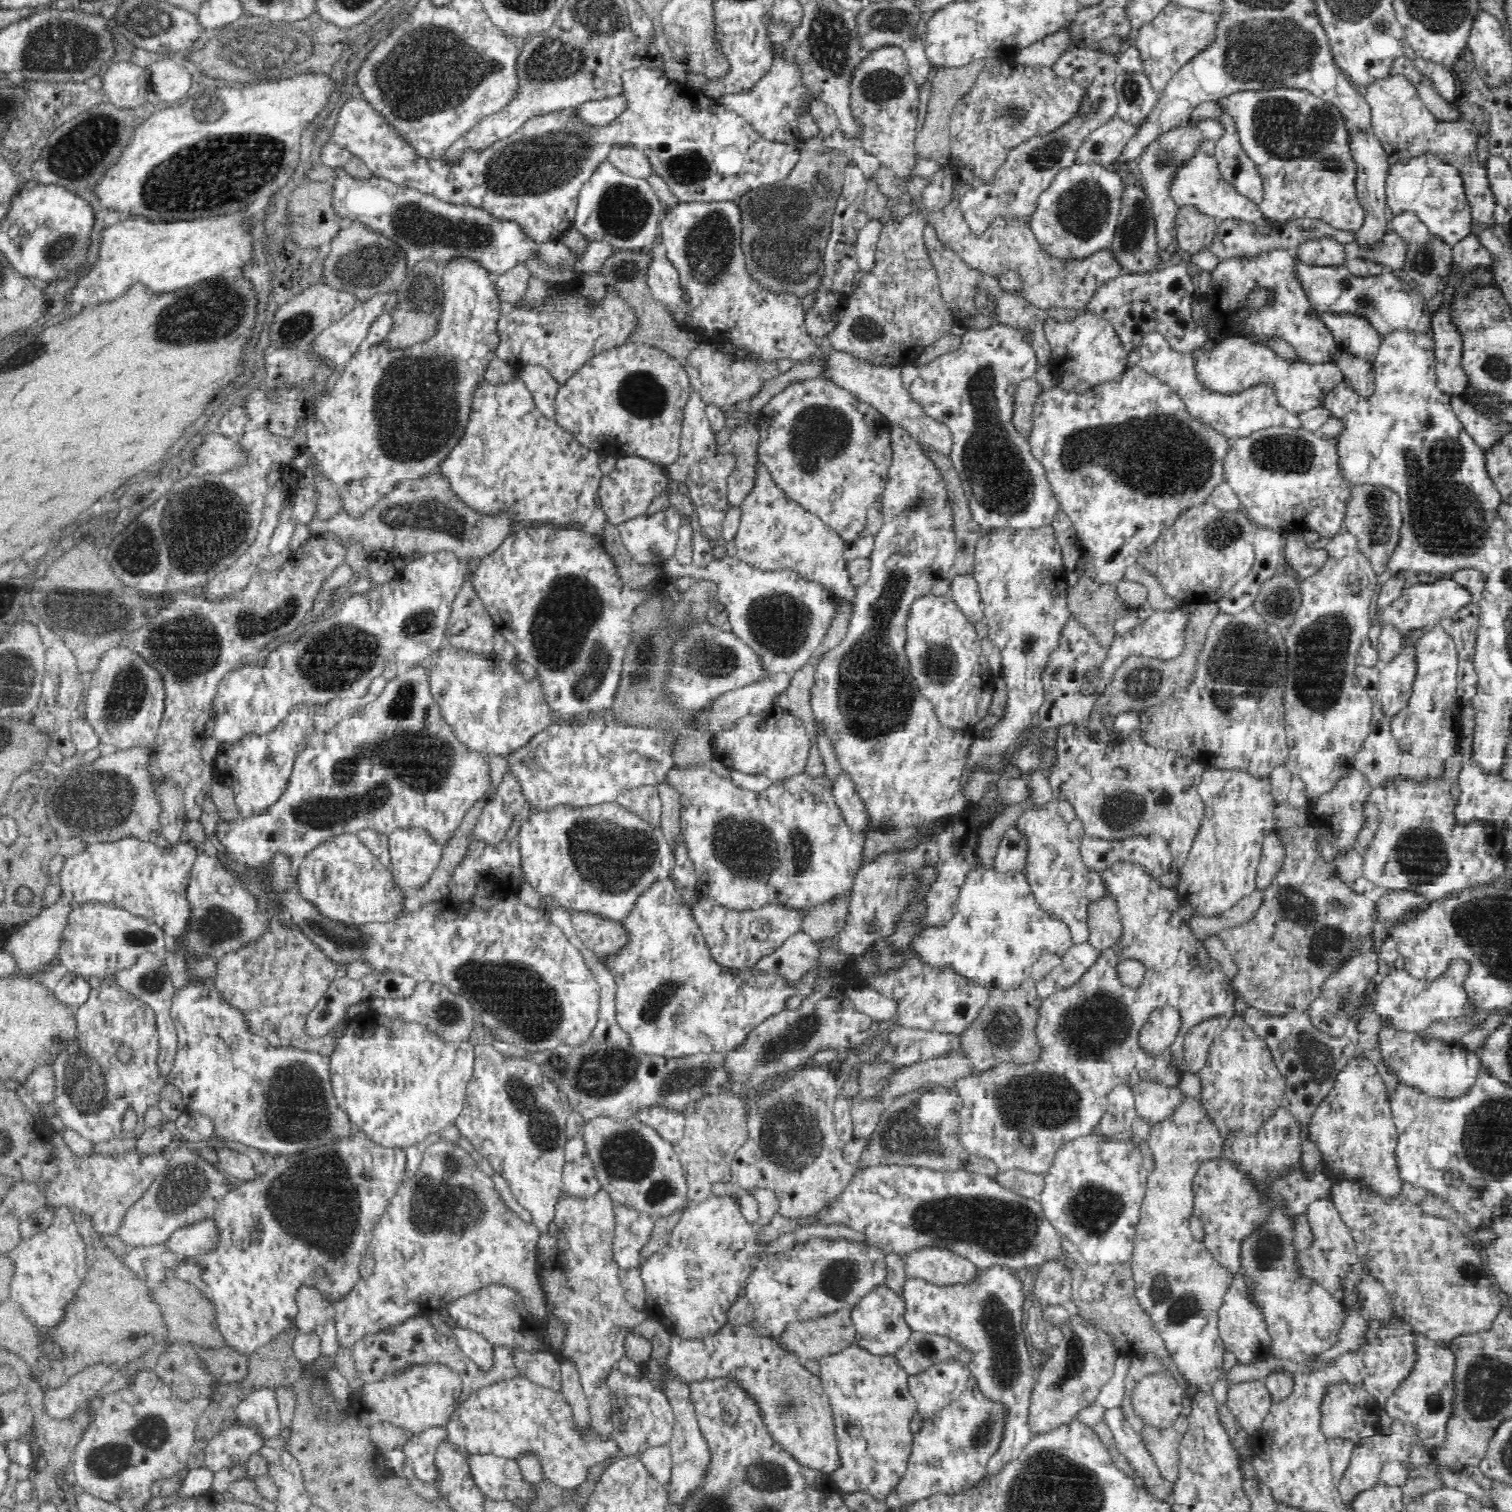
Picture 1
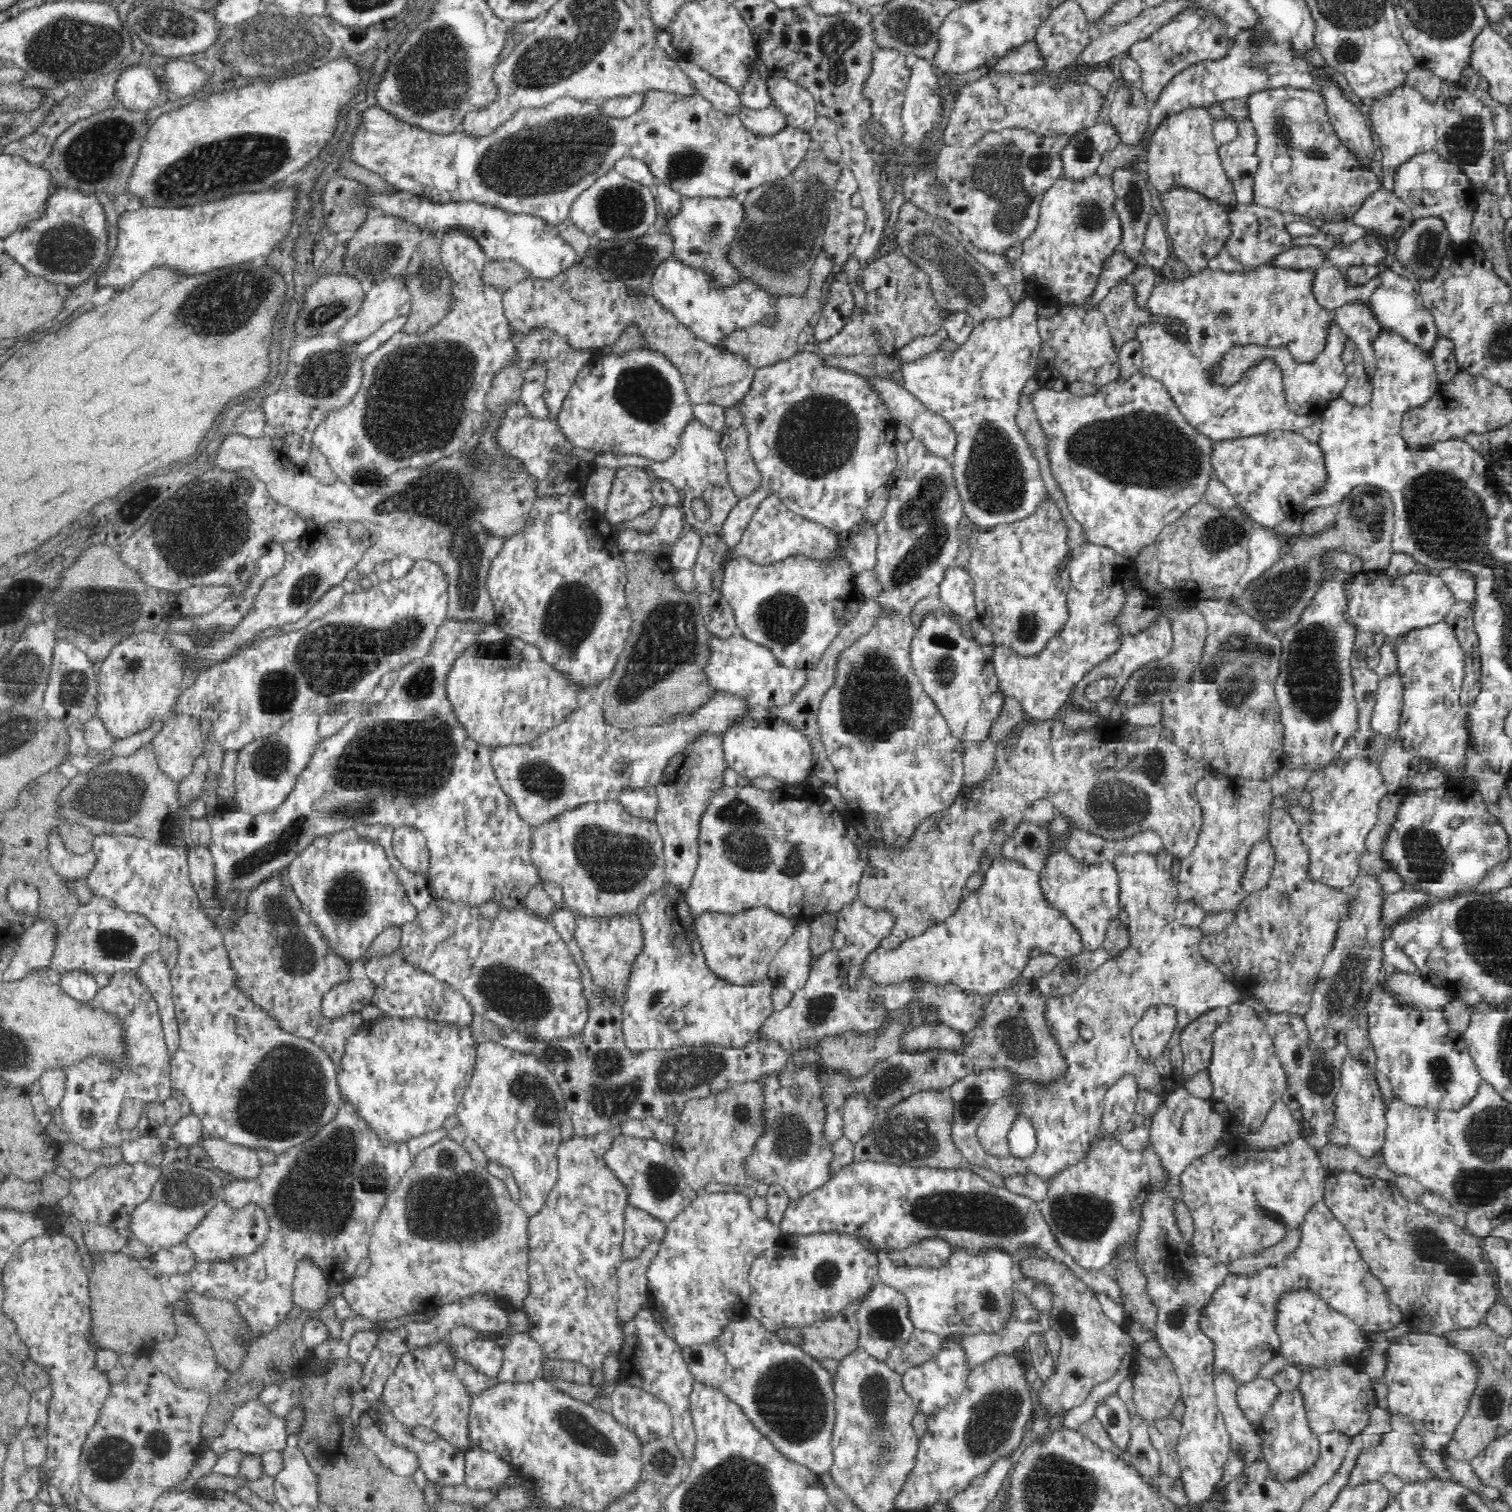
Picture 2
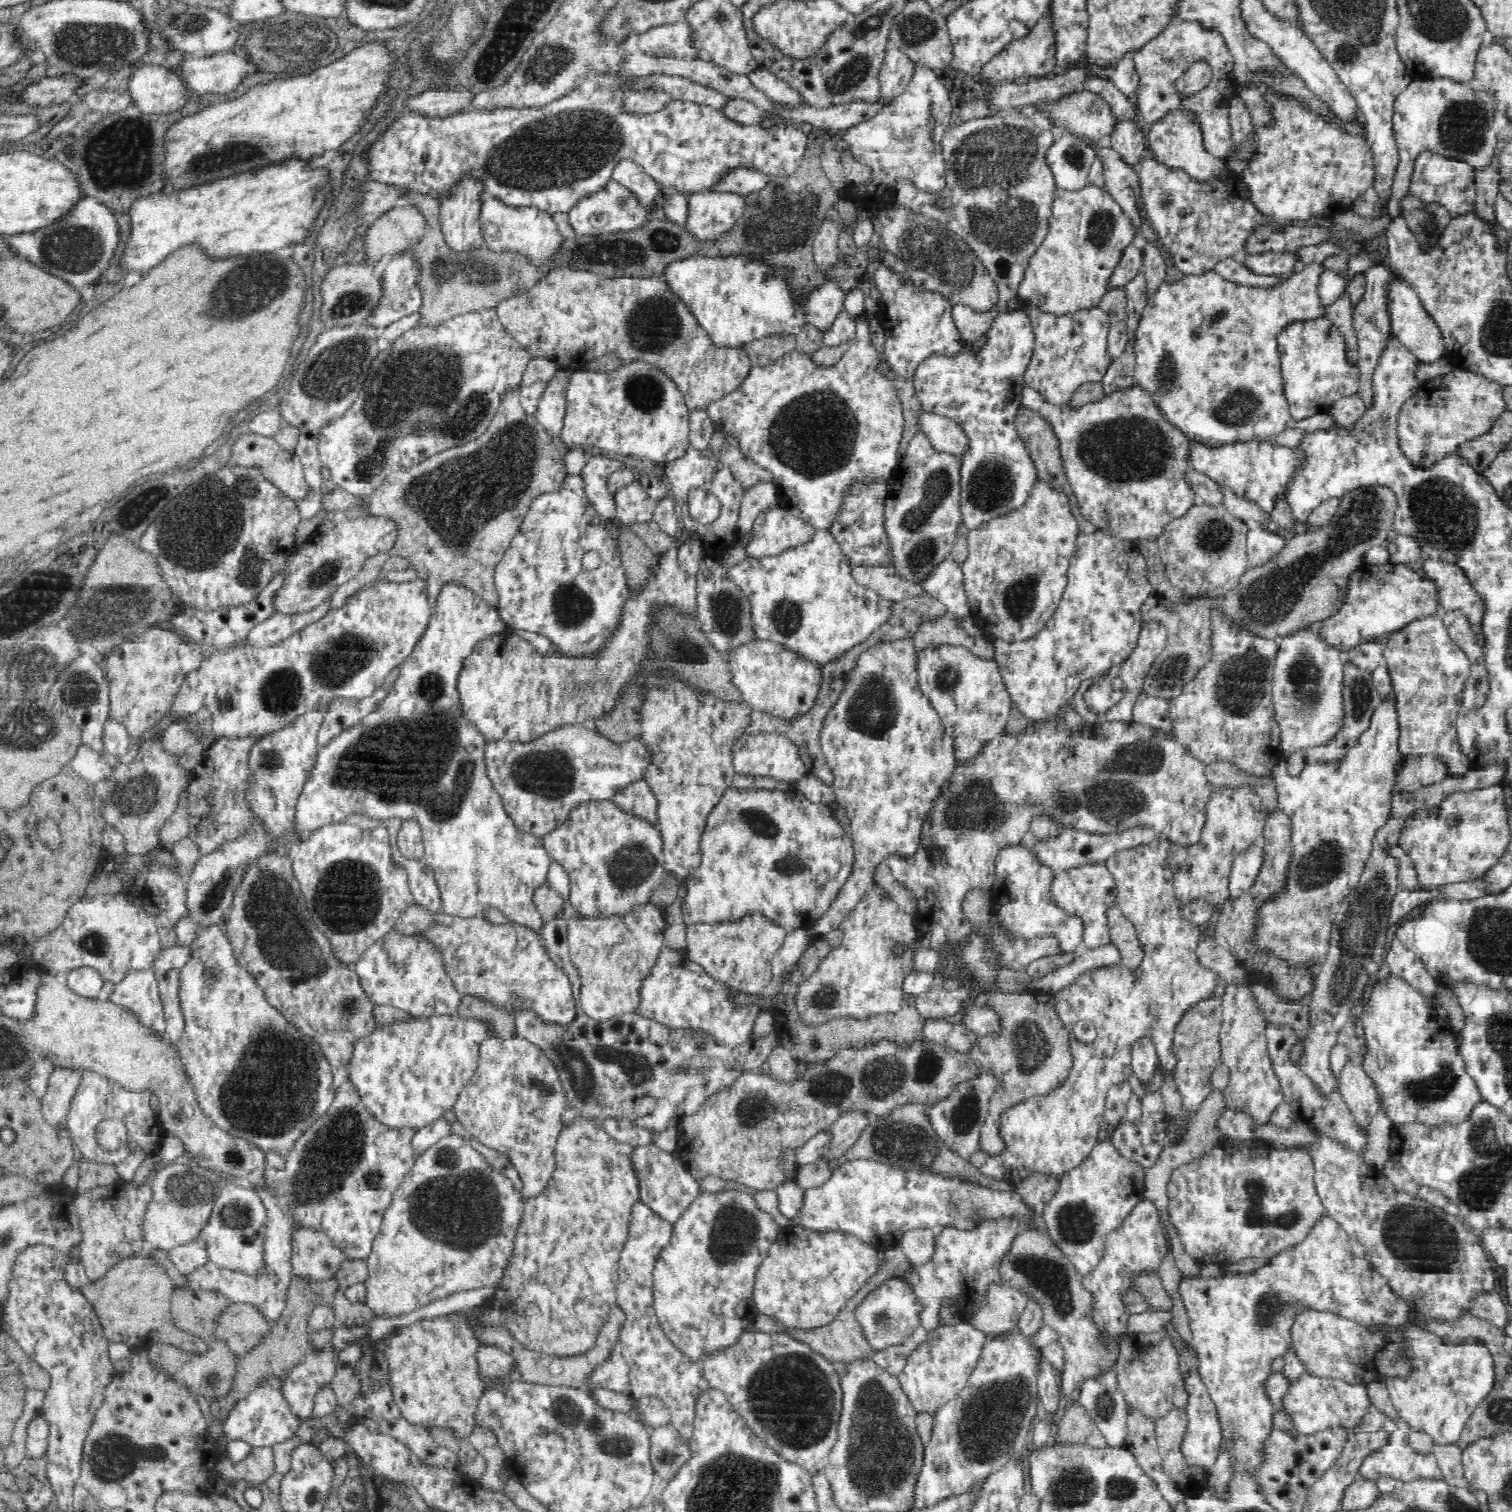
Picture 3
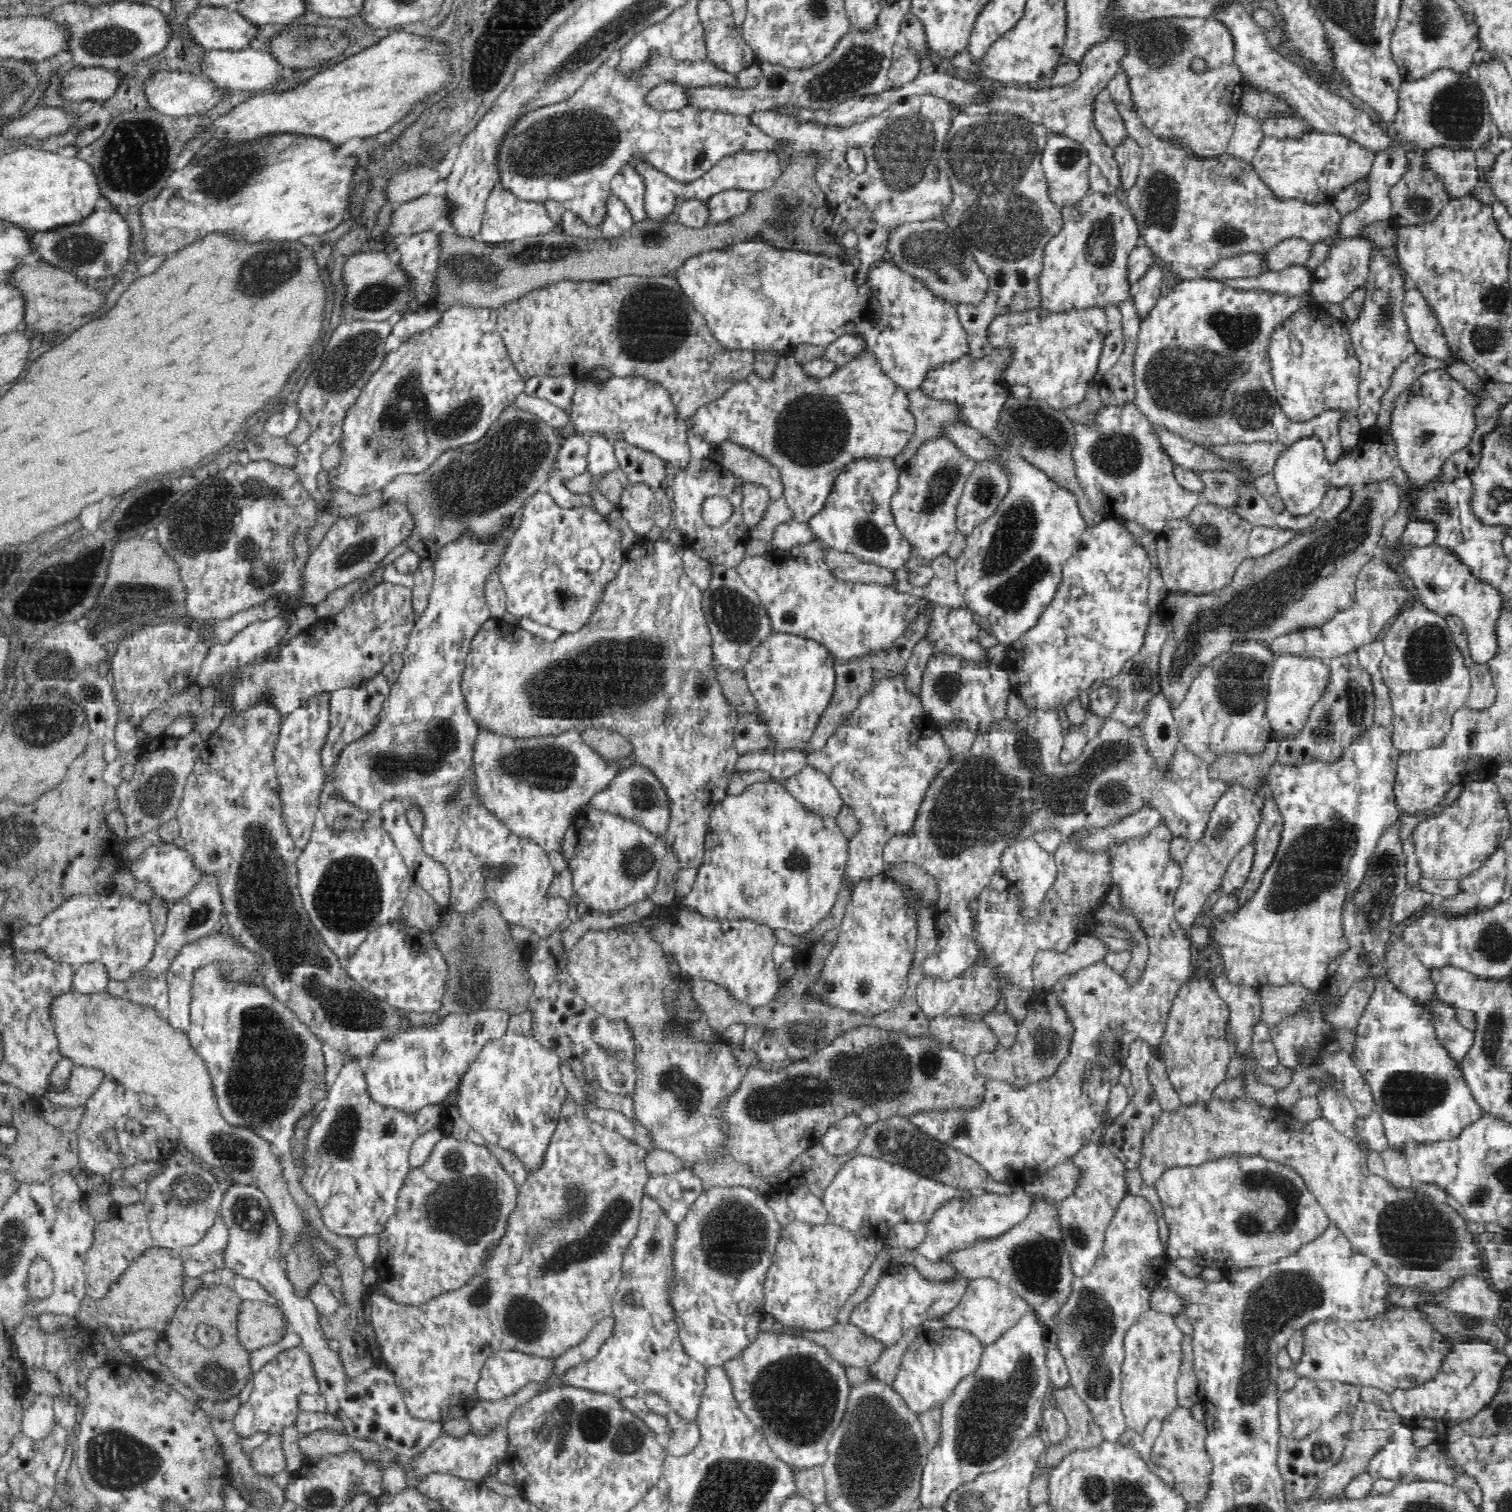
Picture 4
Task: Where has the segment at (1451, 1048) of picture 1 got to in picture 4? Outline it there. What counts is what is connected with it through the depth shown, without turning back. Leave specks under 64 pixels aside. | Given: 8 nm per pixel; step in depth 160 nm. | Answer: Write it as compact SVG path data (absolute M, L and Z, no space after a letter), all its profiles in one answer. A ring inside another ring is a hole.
M1376 979L1368 1004L1355 1026L1356 1044L1352 1060L1370 1085L1375 1112L1381 1116L1389 1148L1397 1151L1406 1142L1445 1142L1460 1136L1460 1132L1483 1113L1474 1099L1468 1083L1462 1076L1460 1062L1450 1056L1450 1051L1440 1043L1436 1021L1428 1004L1410 998L1388 979Z

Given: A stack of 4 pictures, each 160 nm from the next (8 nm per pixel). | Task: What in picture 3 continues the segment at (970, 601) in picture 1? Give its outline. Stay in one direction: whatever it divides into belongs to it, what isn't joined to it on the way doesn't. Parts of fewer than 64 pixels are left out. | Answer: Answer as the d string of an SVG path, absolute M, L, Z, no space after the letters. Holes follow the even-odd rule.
M951 558L945 559L928 580L921 583L927 594L934 597L956 618L971 616L970 605L964 588L964 575L960 564Z

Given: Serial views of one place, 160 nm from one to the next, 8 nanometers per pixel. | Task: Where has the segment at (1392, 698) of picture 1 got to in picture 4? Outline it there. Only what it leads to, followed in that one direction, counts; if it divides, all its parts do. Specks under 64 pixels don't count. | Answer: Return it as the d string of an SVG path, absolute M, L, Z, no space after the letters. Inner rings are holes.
M1375 724L1361 734L1358 734L1353 743L1342 753L1342 756L1334 762L1325 763L1321 760L1315 760L1299 767L1286 766L1277 762L1270 768L1268 780L1270 797L1273 798L1272 801L1276 803L1284 819L1282 838L1278 844L1276 858L1274 858L1272 866L1266 870L1266 874L1262 878L1262 884L1260 884L1256 895L1250 898L1242 908L1237 908L1233 913L1224 912L1219 917L1212 918L1208 922L1212 930L1214 950L1219 950L1219 954L1224 957L1224 967L1222 970L1224 970L1230 982L1247 987L1258 987L1259 985L1288 986L1298 983L1310 990L1320 991L1320 986L1323 984L1330 962L1347 949L1346 941L1343 940L1342 935L1341 910L1343 902L1361 883L1367 861L1374 852L1377 840L1382 836L1386 828L1394 825L1399 820L1400 810L1396 804L1394 788L1397 762L1402 752L1393 745L1392 732L1392 727Z

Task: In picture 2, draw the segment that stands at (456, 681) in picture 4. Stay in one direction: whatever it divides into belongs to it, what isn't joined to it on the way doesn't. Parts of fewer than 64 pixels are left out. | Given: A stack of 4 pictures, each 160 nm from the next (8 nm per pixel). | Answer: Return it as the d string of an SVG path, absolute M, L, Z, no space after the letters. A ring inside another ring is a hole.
M446 618L444 624L438 628L438 634L436 635L434 644L432 644L430 653L428 653L424 659L414 660L412 663L408 664L406 672L402 672L404 676L398 676L397 681L394 682L394 686L392 686L390 690L387 690L384 700L373 705L368 714L350 720L350 722L344 725L343 728L340 728L336 734L321 739L314 754L310 757L308 764L302 769L302 772L299 772L294 790L286 796L286 800L278 806L278 810L274 811L274 814L254 816L236 809L223 811L213 817L206 816L211 826L211 841L208 847L212 853L212 857L214 857L216 881L218 881L216 891L218 891L218 895L220 895L220 899L222 897L224 897L224 899L231 898L241 891L248 892L273 875L284 873L286 867L300 854L300 852L302 852L302 850L304 850L304 848L308 848L318 836L330 836L333 835L334 832L342 832L350 828L354 829L355 826L361 824L362 827L390 826L394 829L416 827L424 838L426 838L426 847L429 849L430 853L428 876L436 898L468 903L477 907L479 904L484 904L484 902L490 902L490 900L498 903L500 906L502 904L506 907L516 906L516 908L518 908L518 906L523 906L523 900L525 899L526 893L530 890L530 887L539 883L538 873L531 863L529 851L531 825L522 819L516 810L516 805L513 804L510 797L502 790L494 772L491 759L492 750L481 746L478 743L474 743L468 738L468 735L464 732L464 729L462 729L462 725L455 720L451 704L446 698L446 693L443 692L446 674L450 671L452 662L460 656L460 653L462 653L464 648L468 648L470 645L476 644L476 642L484 642L484 644L493 645L505 641L508 641L508 637L497 623L490 624L488 628L484 628L482 632L479 632L479 628L475 628L473 624L456 624L449 620L449 618Z

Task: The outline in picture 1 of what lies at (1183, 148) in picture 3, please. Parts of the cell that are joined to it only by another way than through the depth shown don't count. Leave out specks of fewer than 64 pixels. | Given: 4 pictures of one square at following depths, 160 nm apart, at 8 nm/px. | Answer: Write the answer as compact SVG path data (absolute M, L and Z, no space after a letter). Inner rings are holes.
M1212 138L1201 140L1198 154L1192 160L1186 158L1184 169L1178 172L1174 185L1171 187L1173 200L1179 209L1192 207L1198 213L1214 219L1217 224L1224 222L1224 220L1241 220L1253 224L1258 234L1271 236L1274 233L1272 220L1263 214L1258 205L1240 195L1232 184L1222 178L1215 157L1216 143L1217 140Z

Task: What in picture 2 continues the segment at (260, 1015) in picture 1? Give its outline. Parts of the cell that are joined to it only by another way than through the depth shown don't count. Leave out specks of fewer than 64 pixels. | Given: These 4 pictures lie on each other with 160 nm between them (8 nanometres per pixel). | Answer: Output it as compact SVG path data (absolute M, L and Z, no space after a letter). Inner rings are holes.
M275 874L247 892L245 912L238 916L234 927L224 932L223 945L235 974L235 986L239 988L239 991L249 996L256 1006L271 1016L280 1030L300 1040L307 1039L318 1045L338 1065L345 1051L346 1039L360 1030L364 1021L360 1013L350 1013L350 1026L344 1026L344 1024L332 1026L332 1020L322 1016L323 996L334 982L340 982L344 978L342 974L332 972L336 955L330 954L331 948L327 940L324 939L309 914L301 907L301 902L285 874Z

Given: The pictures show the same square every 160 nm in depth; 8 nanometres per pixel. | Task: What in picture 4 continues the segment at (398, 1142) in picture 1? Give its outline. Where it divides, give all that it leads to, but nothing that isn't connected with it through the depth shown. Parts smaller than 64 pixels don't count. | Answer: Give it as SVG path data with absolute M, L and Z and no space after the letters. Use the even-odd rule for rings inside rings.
M482 1010L470 1014L442 1012L441 1019L430 1026L408 1026L406 1030L383 1040L363 1061L363 1072L370 1100L384 1108L393 1108L408 1115L429 1106L445 1105L450 1094L458 1088L463 1076L478 1058L482 1047L489 1041L504 1036L509 1014L502 1010Z

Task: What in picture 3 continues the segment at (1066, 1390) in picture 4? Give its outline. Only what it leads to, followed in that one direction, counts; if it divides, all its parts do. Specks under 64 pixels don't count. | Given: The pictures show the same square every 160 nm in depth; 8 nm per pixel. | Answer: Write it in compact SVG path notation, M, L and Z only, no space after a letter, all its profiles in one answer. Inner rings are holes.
M1070 1403L1062 1420L1058 1421L1055 1440L1073 1441L1093 1448L1106 1447L1107 1440L1101 1434L1095 1421L1079 1403Z

